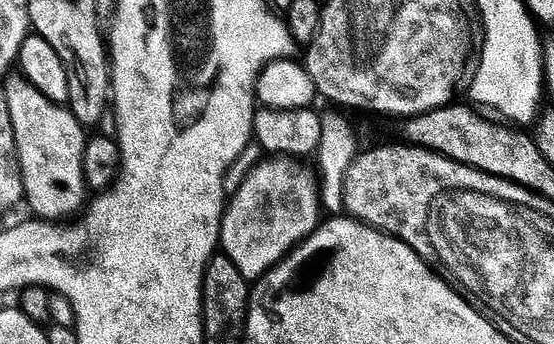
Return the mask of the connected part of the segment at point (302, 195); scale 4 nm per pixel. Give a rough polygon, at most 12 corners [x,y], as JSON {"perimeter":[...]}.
{"perimeter":[[263,160],[219,246],[256,282],[322,221],[315,172]]}

